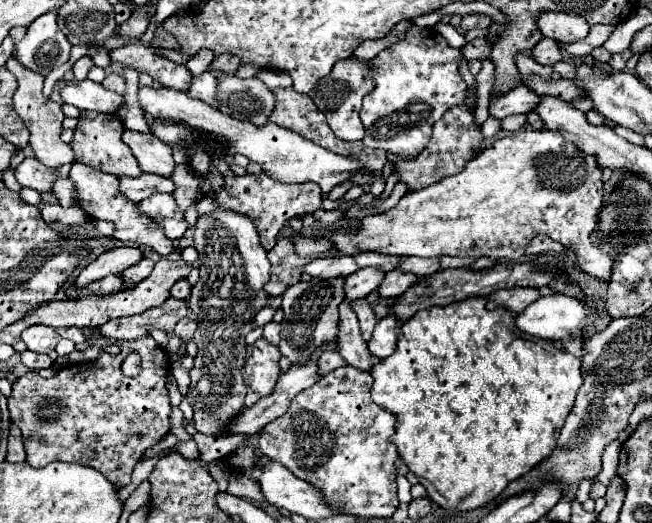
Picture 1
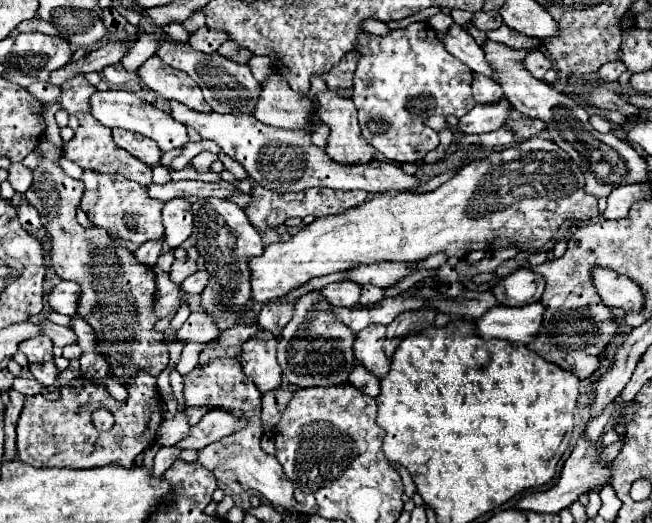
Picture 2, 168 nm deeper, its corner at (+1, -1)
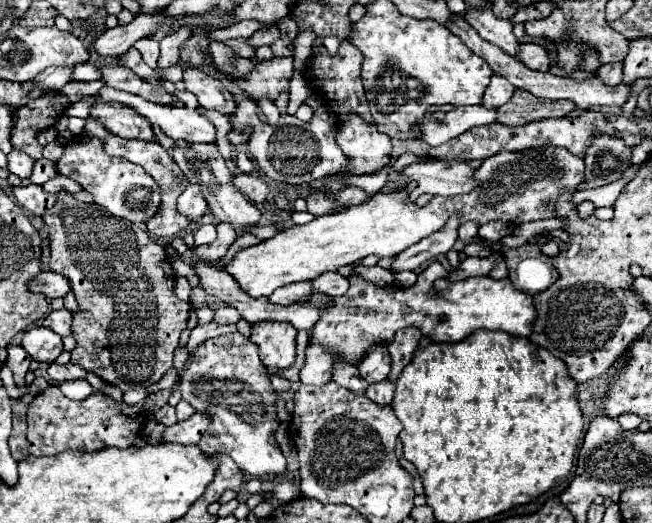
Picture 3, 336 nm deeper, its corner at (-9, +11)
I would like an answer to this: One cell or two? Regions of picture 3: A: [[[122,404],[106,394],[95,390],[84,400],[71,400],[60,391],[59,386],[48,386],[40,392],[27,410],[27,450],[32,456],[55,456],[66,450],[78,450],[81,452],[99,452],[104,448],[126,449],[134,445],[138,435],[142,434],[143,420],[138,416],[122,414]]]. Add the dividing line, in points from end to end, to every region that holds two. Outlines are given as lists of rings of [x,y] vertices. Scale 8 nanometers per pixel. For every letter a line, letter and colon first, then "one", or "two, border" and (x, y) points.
A: one

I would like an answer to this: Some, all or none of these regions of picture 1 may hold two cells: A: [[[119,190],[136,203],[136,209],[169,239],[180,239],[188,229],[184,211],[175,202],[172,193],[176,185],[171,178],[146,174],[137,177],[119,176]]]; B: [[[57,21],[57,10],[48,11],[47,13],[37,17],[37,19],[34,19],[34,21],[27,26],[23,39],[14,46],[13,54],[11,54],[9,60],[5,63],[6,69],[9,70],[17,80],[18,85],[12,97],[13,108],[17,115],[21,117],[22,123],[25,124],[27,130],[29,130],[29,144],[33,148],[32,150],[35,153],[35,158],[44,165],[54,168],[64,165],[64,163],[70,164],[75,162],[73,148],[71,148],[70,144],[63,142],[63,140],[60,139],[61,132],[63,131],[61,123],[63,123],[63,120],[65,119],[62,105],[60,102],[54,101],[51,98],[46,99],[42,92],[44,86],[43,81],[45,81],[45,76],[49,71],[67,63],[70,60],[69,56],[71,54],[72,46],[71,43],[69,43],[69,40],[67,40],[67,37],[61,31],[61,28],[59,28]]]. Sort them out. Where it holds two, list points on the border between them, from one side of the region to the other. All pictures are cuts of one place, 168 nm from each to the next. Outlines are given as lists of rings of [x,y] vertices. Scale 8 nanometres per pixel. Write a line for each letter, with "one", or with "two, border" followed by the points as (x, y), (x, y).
A: two, border (171, 194), (169, 192), (153, 193), (136, 203)
B: two, border (13, 52), (23, 66), (27, 66), (44, 76)

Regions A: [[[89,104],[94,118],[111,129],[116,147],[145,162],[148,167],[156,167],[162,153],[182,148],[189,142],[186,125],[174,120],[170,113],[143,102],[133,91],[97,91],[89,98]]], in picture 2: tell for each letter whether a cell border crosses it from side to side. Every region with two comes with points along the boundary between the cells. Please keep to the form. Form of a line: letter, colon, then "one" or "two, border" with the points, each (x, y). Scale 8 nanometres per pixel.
A: two, border (110, 128), (122, 127), (146, 135), (163, 152)

